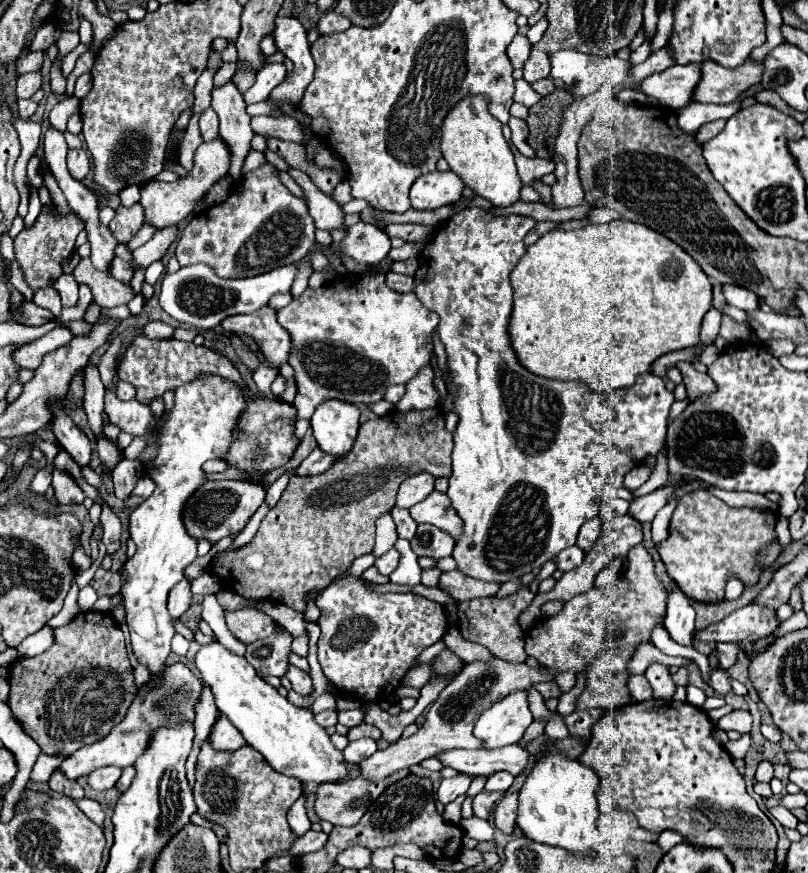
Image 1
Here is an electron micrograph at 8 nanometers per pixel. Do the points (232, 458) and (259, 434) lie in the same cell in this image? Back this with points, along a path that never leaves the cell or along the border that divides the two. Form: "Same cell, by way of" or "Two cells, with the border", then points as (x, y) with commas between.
Same cell, by way of (248, 447)

